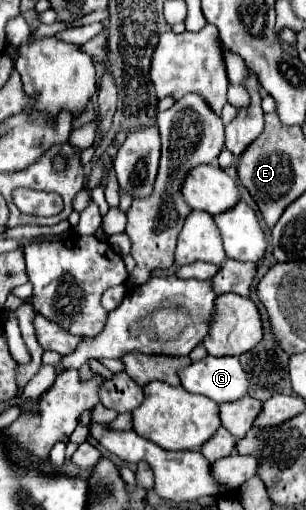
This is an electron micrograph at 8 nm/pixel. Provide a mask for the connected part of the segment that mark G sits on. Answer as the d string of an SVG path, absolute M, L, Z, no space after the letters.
M206 356L178 370L180 384L188 392L208 396L210 400L234 402L246 394L246 374L236 356Z

